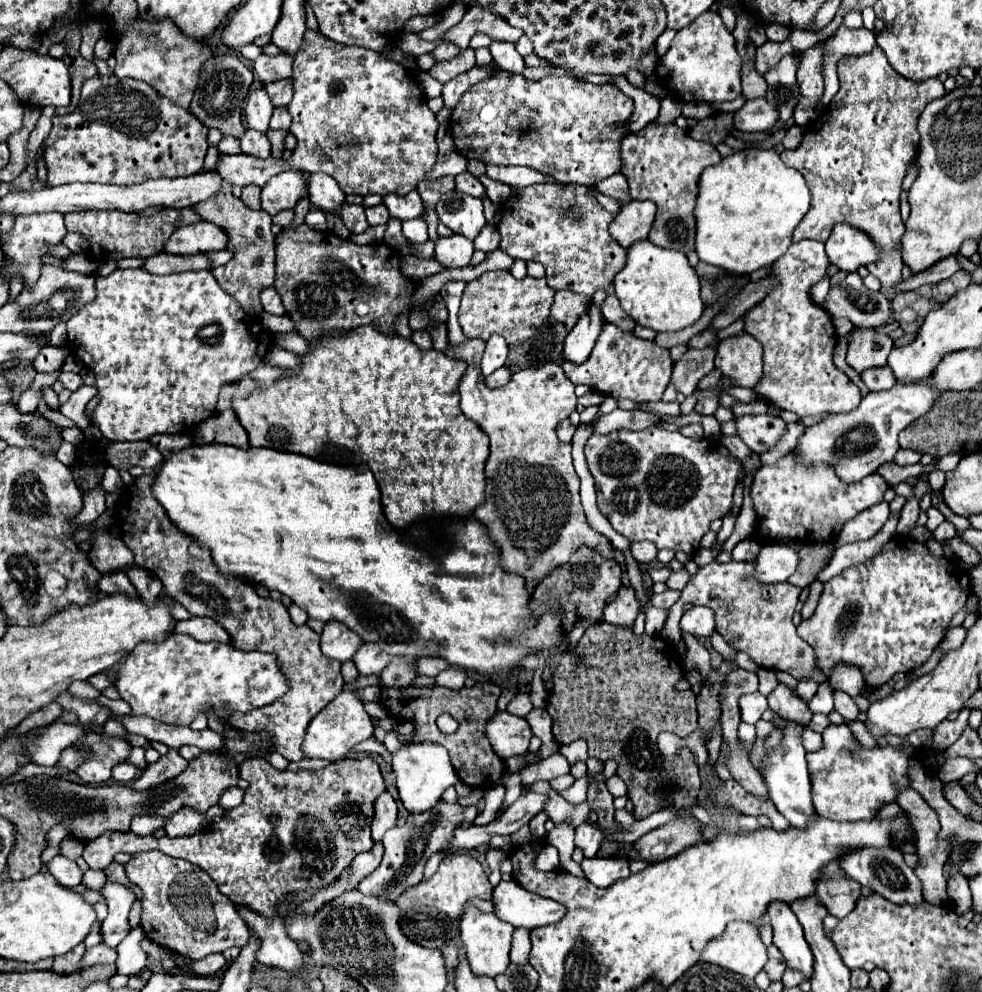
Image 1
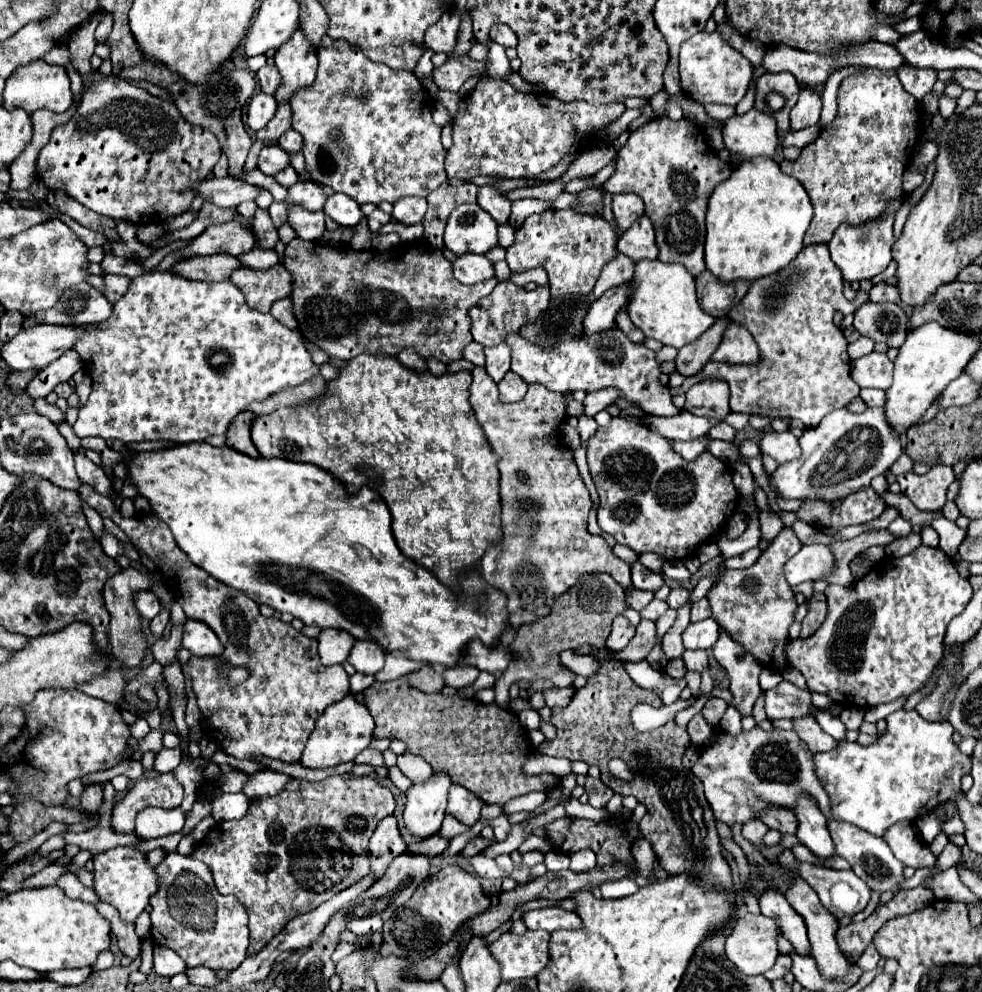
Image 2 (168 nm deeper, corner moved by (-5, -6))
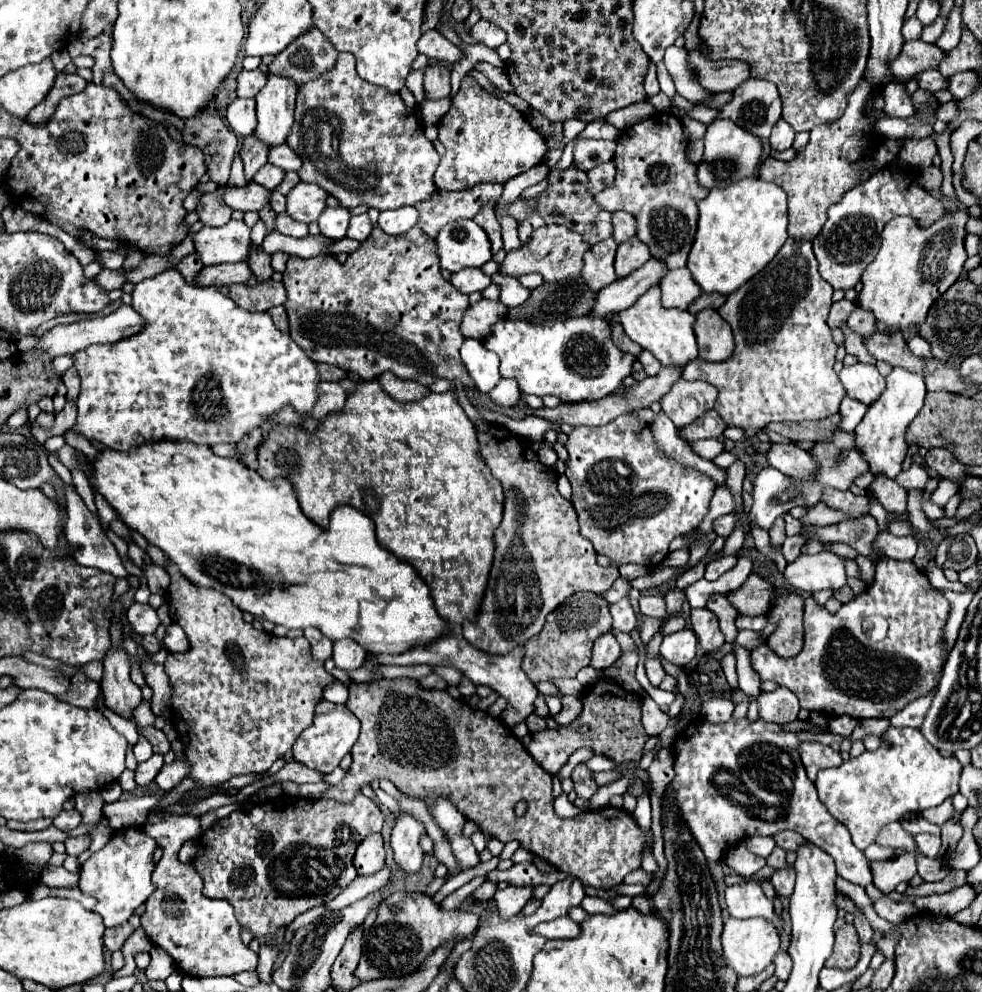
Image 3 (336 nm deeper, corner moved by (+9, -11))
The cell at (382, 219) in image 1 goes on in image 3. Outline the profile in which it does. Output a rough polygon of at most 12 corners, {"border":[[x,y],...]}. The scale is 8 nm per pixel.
{"border":[[368,214],[352,216],[348,238],[364,242],[372,232]]}

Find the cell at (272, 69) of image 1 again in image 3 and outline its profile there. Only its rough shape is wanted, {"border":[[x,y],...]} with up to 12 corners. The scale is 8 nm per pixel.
{"border":[[260,70],[238,74],[238,96],[254,98],[266,84]]}

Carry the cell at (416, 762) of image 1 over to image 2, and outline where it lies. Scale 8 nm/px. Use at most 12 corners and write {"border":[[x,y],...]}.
{"border":[[448,775],[414,783],[404,823],[416,839],[440,831]]}

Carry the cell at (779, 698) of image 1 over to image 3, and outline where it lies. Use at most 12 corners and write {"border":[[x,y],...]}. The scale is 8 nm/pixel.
{"border":[[818,742],[798,746],[810,780],[818,770],[840,766],[840,752]]}

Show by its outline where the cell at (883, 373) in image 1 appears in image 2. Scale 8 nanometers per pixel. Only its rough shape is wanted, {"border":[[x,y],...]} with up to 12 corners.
{"border":[[862,389],[866,407],[882,407],[886,395],[880,389]]}

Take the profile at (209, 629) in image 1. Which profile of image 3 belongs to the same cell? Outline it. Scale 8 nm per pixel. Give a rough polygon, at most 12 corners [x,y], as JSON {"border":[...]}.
{"border":[[178,624],[166,628],[164,644],[170,652],[188,652],[190,642]]}

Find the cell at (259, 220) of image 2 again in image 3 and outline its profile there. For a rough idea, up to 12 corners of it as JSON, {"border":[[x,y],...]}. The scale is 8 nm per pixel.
{"border":[[252,244],[248,266],[256,280],[272,276],[270,256]]}

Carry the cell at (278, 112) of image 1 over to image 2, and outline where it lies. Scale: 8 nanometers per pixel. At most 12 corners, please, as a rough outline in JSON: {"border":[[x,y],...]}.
{"border":[[294,129],[280,137],[278,147],[300,153],[304,139]]}

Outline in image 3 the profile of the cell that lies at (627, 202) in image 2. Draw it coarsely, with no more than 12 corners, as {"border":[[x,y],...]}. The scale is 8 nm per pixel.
{"border":[[626,212],[612,214],[614,240],[618,244],[636,234],[636,222]]}

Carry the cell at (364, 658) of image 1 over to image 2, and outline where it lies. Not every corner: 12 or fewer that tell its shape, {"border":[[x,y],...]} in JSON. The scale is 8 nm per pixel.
{"border":[[356,641],[348,661],[356,671],[376,675],[384,649],[376,641]]}

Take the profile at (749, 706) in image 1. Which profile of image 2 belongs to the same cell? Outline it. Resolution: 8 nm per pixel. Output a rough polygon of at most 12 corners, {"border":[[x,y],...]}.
{"border":[[790,681],[766,691],[770,719],[810,713],[812,693]]}

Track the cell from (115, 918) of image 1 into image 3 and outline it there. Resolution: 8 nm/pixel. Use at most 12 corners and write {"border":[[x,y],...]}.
{"border":[[112,834],[80,870],[80,890],[108,928],[154,892],[156,842]]}

